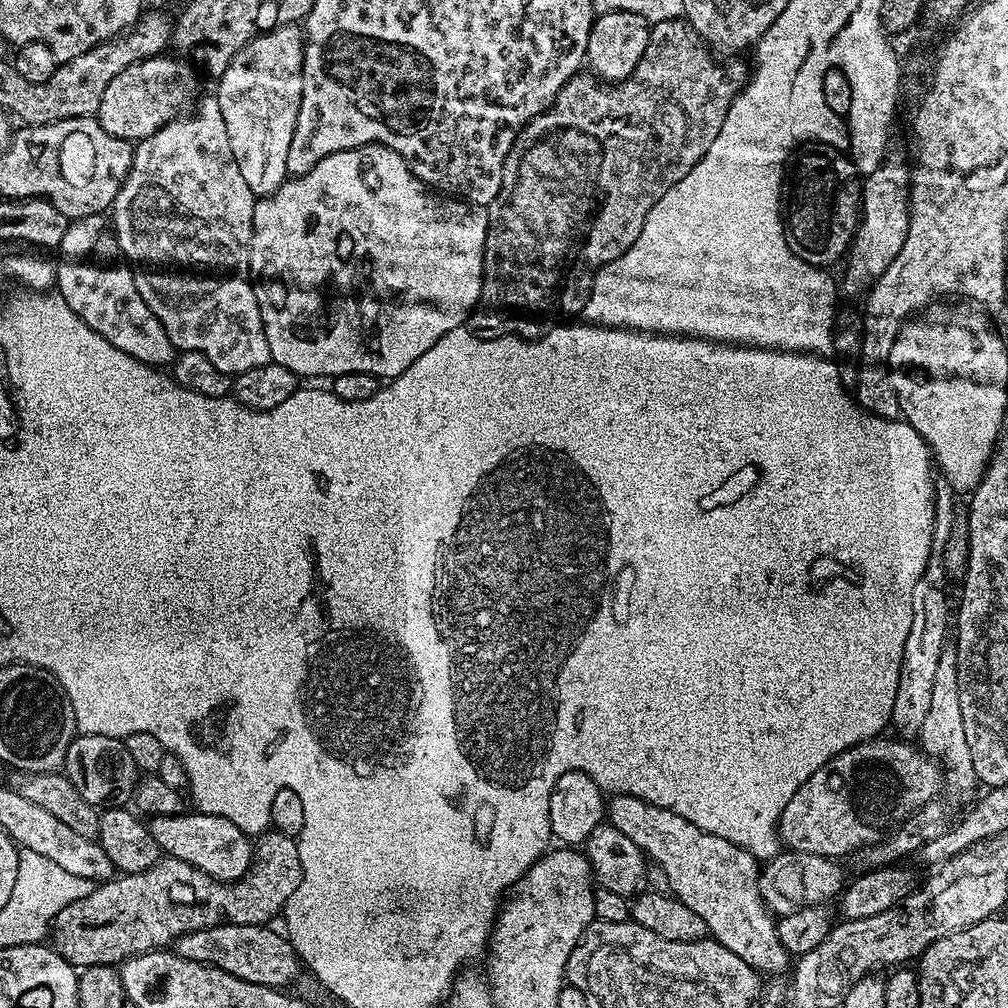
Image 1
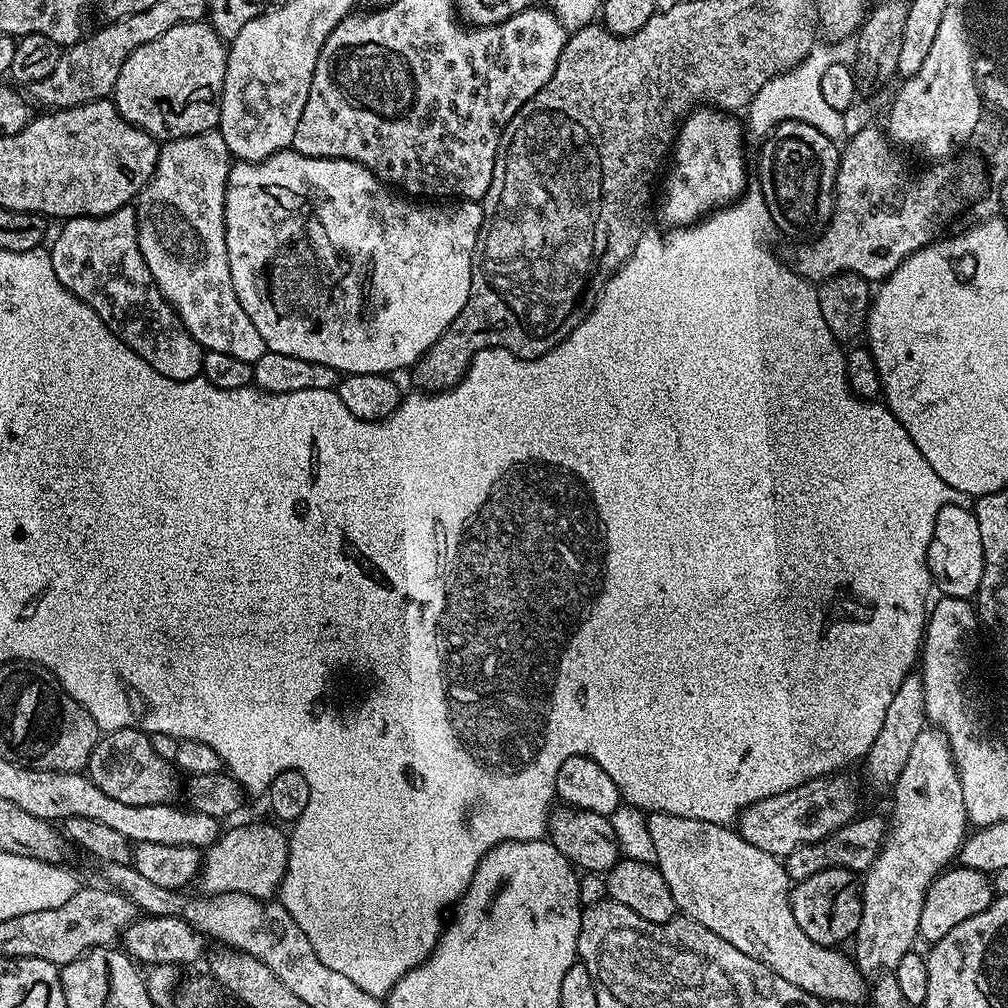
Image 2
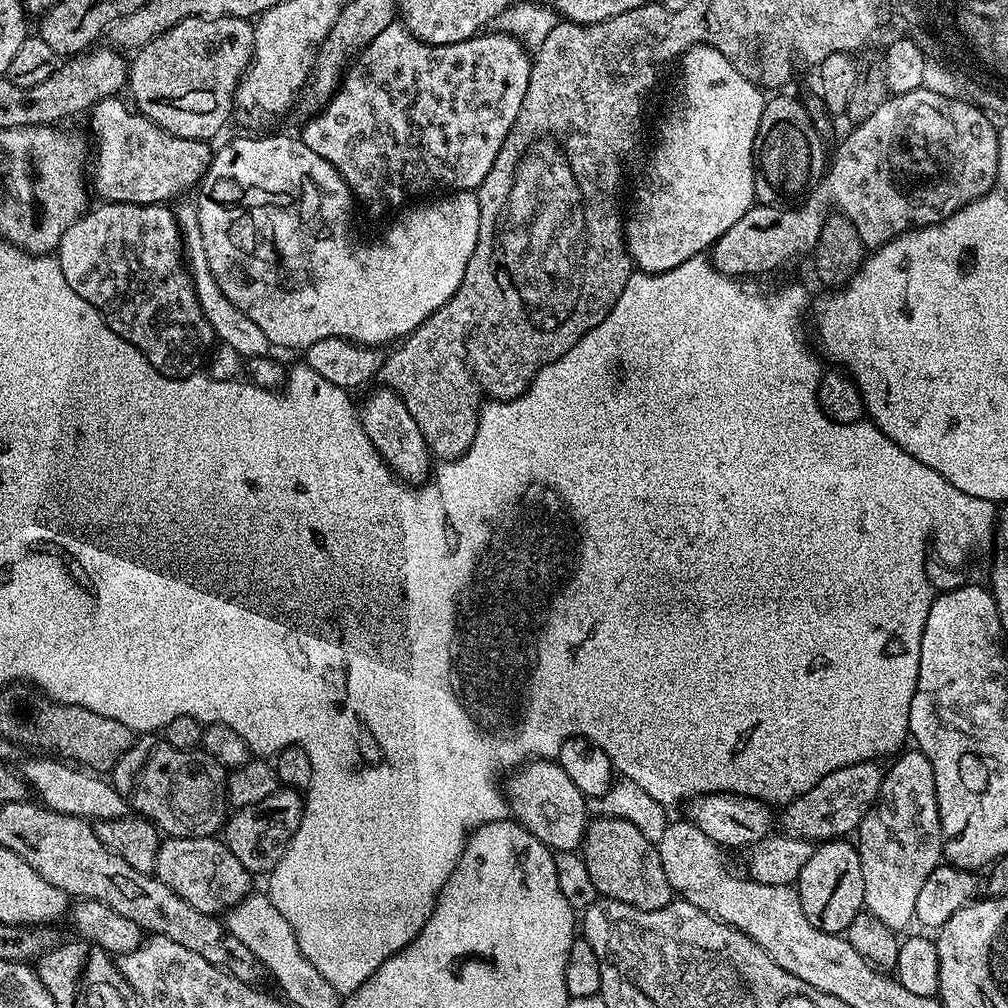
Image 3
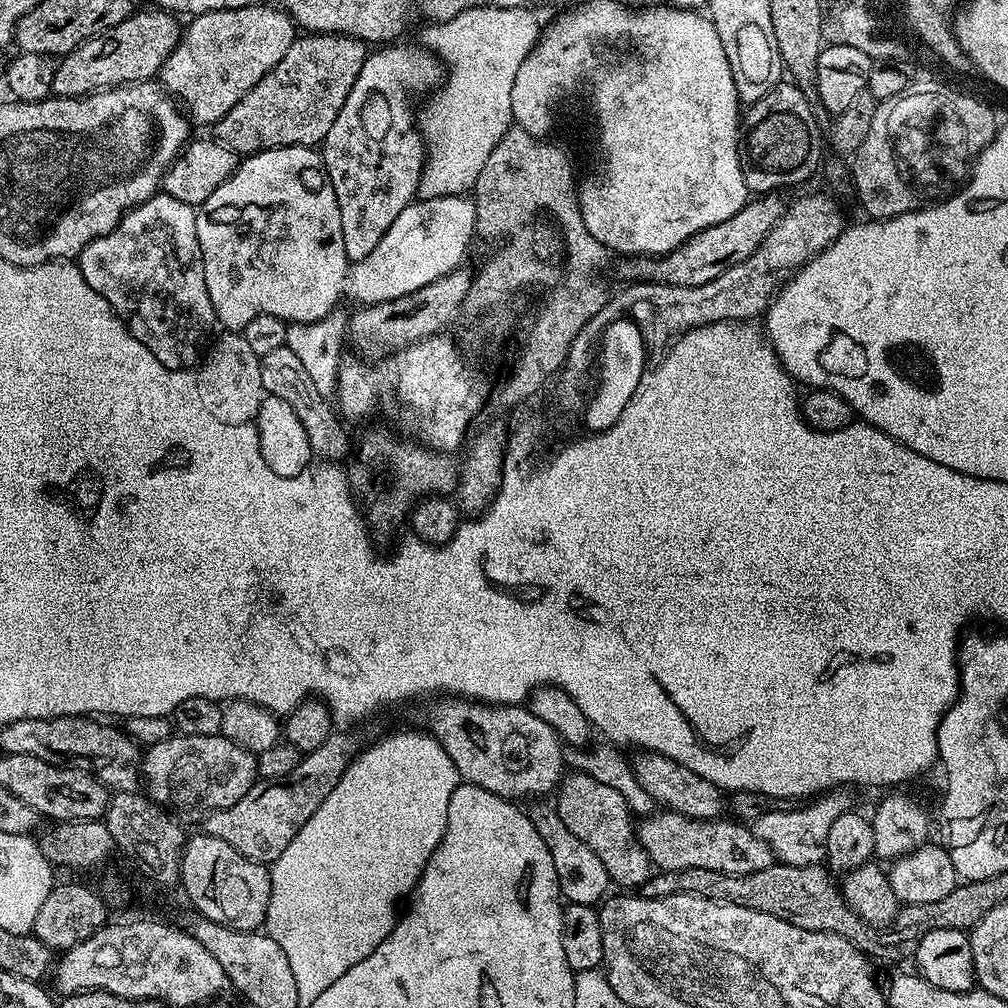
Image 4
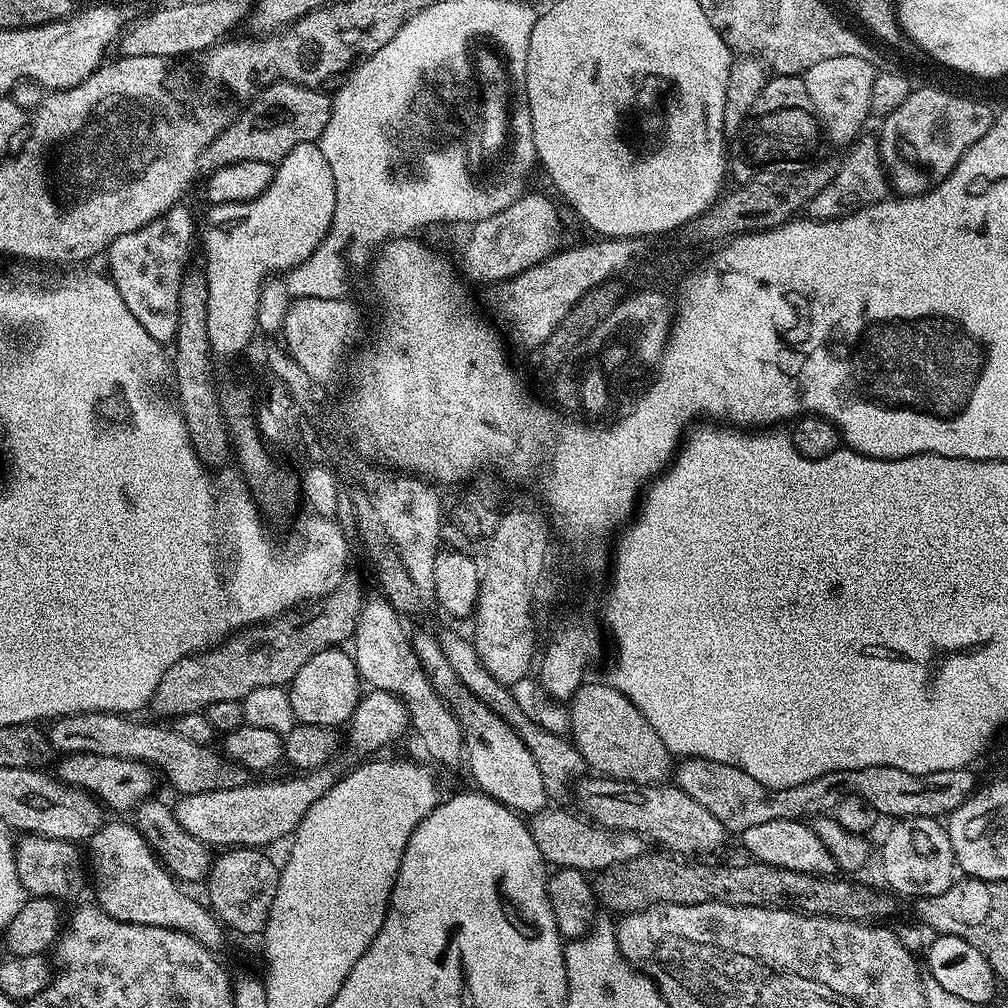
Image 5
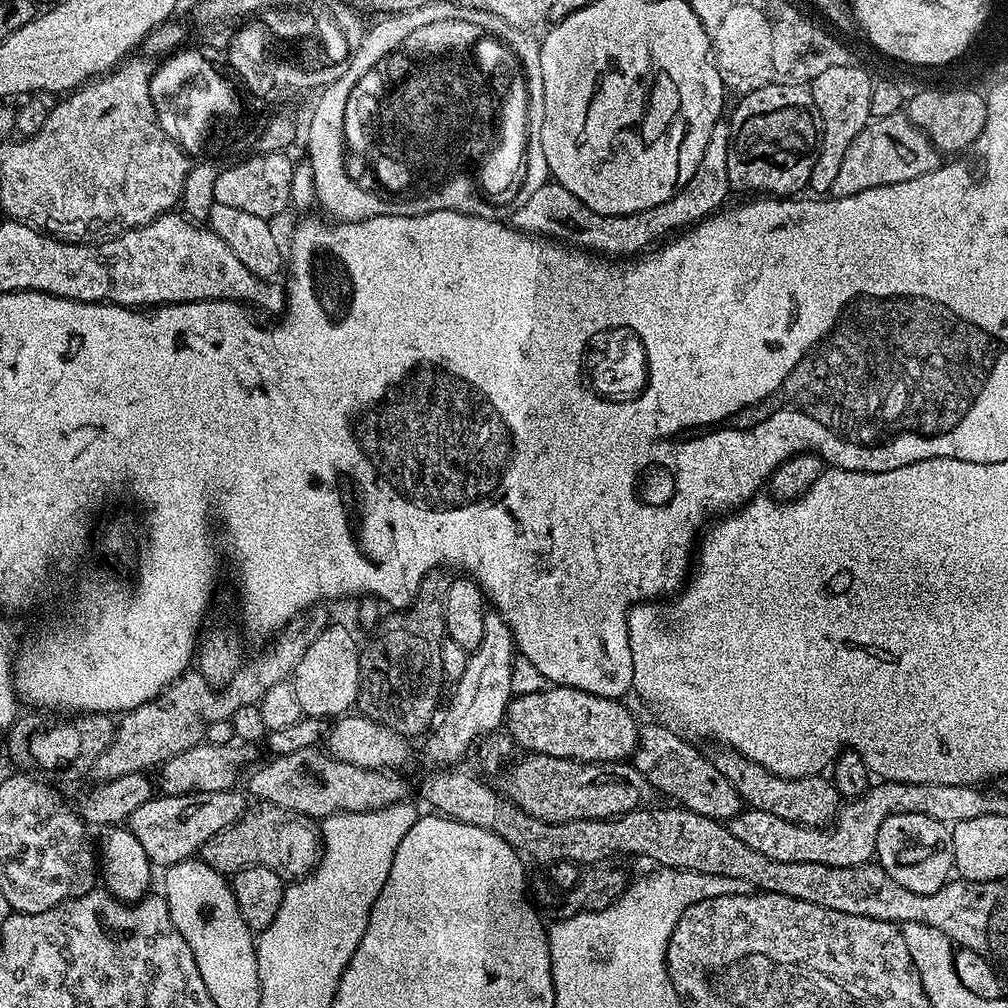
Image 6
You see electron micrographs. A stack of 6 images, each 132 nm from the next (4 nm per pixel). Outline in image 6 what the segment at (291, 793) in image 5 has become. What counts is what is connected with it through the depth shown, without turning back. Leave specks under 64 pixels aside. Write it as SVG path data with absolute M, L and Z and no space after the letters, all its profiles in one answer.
M233 790L231 792L191 792L185 796L165 796L163 794L153 795L152 799L142 802L138 810L129 816L126 827L137 836L138 842L146 852L146 858L152 866L171 866L195 857L200 847L206 842L206 838L214 838L223 828L229 828L237 818L243 814L246 807L246 796L243 791Z

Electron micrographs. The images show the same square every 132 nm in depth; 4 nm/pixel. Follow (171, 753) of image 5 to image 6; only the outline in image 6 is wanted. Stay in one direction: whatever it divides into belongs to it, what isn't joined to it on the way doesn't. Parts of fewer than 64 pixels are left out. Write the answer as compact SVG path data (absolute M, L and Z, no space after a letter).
M314 747L294 750L294 754L285 756L272 756L265 764L257 763L247 773L246 792L249 797L256 796L252 798L283 808L285 812L323 818L336 812L369 812L384 808L387 804L401 803L407 797L404 795L408 792L408 784L400 776L403 775L396 770L363 768L342 762L329 756L327 751Z

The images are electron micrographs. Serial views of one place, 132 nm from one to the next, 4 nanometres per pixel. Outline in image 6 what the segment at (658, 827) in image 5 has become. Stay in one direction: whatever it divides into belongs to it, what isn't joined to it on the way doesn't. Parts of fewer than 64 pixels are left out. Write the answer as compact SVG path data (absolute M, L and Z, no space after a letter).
M535 754L521 757L517 764L507 765L502 788L509 800L539 820L611 820L641 807L654 796L652 785L631 762L567 760Z

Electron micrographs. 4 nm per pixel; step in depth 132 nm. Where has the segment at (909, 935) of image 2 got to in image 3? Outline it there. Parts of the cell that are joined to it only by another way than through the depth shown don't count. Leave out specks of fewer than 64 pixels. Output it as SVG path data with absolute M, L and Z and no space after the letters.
M911 751L891 761L892 769L889 767L884 773L880 797L858 829L864 908L893 930L901 930L916 920L922 886L942 864L944 856L944 830L940 824L934 766L924 752Z

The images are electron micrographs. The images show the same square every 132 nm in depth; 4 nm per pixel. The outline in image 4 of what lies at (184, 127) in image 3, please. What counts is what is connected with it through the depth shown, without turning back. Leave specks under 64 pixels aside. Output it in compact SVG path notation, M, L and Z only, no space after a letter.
M269 4L203 12L191 23L183 29L176 49L160 67L158 80L195 123L197 120L209 126L219 122L267 72L282 62L298 35L292 17Z

